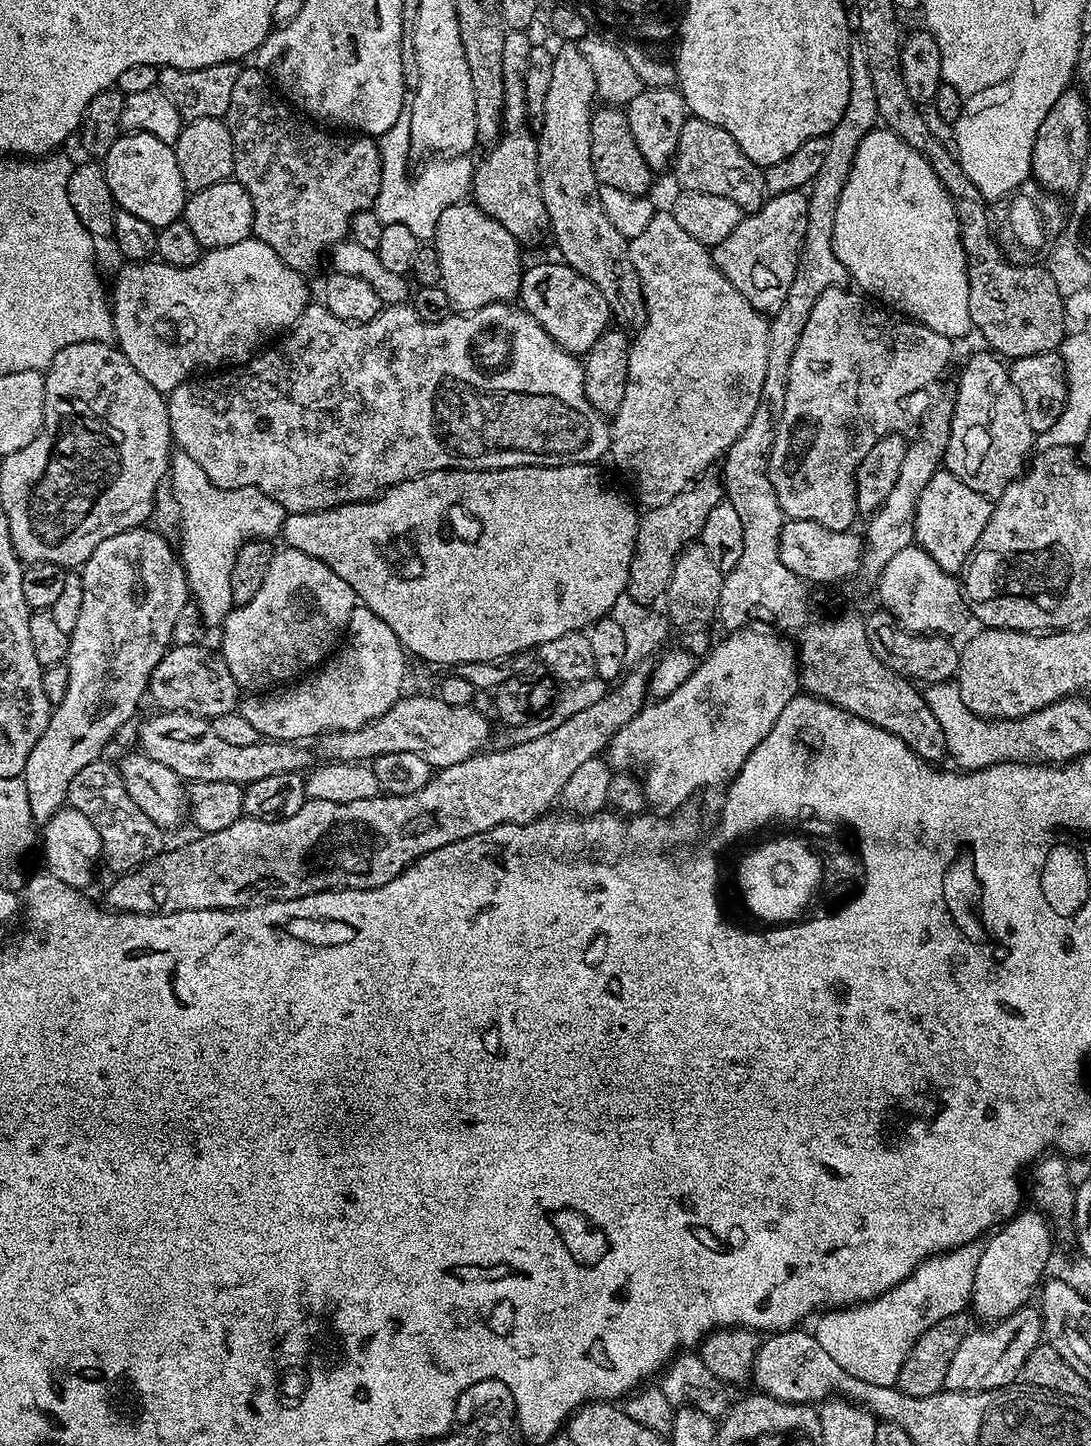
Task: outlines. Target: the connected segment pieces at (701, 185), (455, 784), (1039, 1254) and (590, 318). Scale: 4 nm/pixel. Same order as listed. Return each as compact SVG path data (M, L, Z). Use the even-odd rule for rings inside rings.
M697 116L684 121L670 172L676 175L677 189L730 198L730 202L735 202L745 214L760 211L766 199L764 169L742 154L742 146L738 146L722 126L714 126L714 122L706 122Z
M640 670L625 671L615 685L617 688L613 687L602 698L598 698L598 702L594 702L594 706L586 706L586 710L578 710L578 714L566 718L560 724L552 727L546 734L542 734L538 738L509 743L509 748L500 748L497 752L484 750L477 755L466 758L462 762L458 762L454 766L441 768L433 775L430 782L426 782L426 786L422 786L422 790L418 790L414 794L406 794L405 796L381 794L362 802L342 802L341 804L308 798L305 799L302 810L298 810L298 814L294 814L294 818L282 818L274 822L266 822L265 820L243 815L234 822L234 826L226 826L226 830L205 832L197 835L197 840L192 840L189 844L180 844L177 848L169 847L167 850L159 852L154 858L147 860L145 864L139 864L131 872L119 873L115 877L116 881L113 882L112 889L108 892L107 907L118 912L137 912L138 914L158 914L160 912L161 914L170 914L171 912L181 912L182 910L247 908L248 905L257 902L293 900L294 898L309 896L310 894L329 892L335 888L377 888L401 876L404 869L416 863L418 858L422 858L442 846L450 846L450 842L458 842L459 840L470 838L474 834L482 834L499 824L529 824L530 821L537 820L538 817L545 815L551 809L548 807L552 803L555 805L559 801L560 791L566 786L567 780L570 779L570 774L574 774L574 770L578 770L578 766L582 766L582 762L586 762L591 756L600 756L607 749L608 743L614 738L614 734L618 734L618 730L622 730L622 726L626 726L626 722L630 722L630 718L634 718L644 709L645 703L650 696L648 691L649 673L647 671L636 671Z
M1021 1210L1003 1226L997 1227L987 1237L988 1246L986 1244L980 1251L970 1301L971 1311L977 1321L1005 1320L1025 1307L1031 1301L1028 1299L1032 1291L1040 1284L1040 1275L1048 1268L1048 1259L1054 1249L1052 1229L1043 1212L1031 1211Z
M563 262L556 264L536 264L533 268L525 267L520 278L520 295L518 297L519 307L530 313L534 322L550 334L550 338L559 348L565 348L567 352L573 354L583 354L602 338L602 334L607 332L610 327L610 313L606 298L602 298L602 290L590 282L590 278L582 278L578 270L574 270L570 265Z

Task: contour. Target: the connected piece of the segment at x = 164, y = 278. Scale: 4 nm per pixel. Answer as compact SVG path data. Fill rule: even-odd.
M255 238L234 242L229 248L205 251L198 262L185 268L152 263L128 262L117 274L116 285L110 288L112 330L115 343L130 366L134 366L150 386L165 394L189 379L199 364L212 370L223 356L228 366L251 360L257 349L287 333L310 303L308 284L304 281L307 279L302 273L286 266L266 242Z

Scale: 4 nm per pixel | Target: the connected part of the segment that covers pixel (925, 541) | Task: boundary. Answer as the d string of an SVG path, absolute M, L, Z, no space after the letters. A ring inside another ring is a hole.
M947 470L936 472L922 489L922 498L918 498L914 518L915 543L926 550L942 570L959 573L967 565L978 538L982 538L986 522L990 522L992 506L993 501L989 497L978 494L978 490L970 490L970 486L954 478L954 474Z

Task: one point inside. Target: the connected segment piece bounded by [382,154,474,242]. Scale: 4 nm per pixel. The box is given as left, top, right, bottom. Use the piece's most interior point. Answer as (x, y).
(418, 203)

